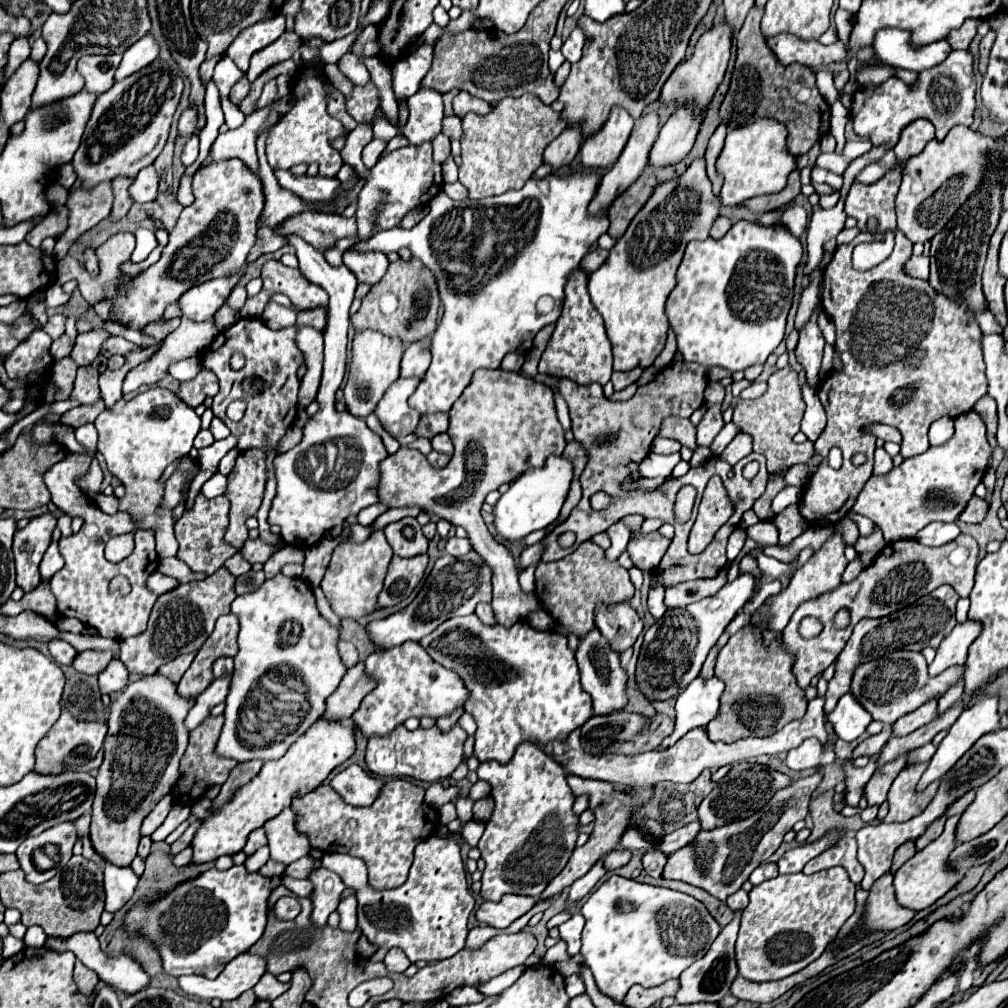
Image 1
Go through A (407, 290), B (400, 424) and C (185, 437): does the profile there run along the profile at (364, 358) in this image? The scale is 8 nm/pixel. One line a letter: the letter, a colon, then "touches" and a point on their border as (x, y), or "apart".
A: touches (382, 333)
B: touches (384, 393)
C: apart

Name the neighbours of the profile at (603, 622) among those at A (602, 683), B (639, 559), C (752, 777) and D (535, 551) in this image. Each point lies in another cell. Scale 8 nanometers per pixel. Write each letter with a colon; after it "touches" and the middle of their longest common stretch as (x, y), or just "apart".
A: touches (607, 641)
B: apart
C: apart
D: apart

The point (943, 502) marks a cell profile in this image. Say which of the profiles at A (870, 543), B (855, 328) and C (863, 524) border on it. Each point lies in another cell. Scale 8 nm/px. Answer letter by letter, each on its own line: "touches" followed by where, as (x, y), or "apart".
A: touches (882, 533)
B: touches (858, 493)
C: touches (866, 517)

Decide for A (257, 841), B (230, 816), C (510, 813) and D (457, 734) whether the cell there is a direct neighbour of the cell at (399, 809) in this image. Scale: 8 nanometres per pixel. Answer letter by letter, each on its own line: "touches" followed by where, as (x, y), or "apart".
A: apart
B: touches (303, 793)
C: apart
D: touches (394, 777)

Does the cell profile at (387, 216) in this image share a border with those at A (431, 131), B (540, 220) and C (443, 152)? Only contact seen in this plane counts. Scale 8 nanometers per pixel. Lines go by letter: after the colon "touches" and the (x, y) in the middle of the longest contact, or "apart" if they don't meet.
A: touches (420, 143)
B: touches (363, 240)
C: touches (431, 155)

